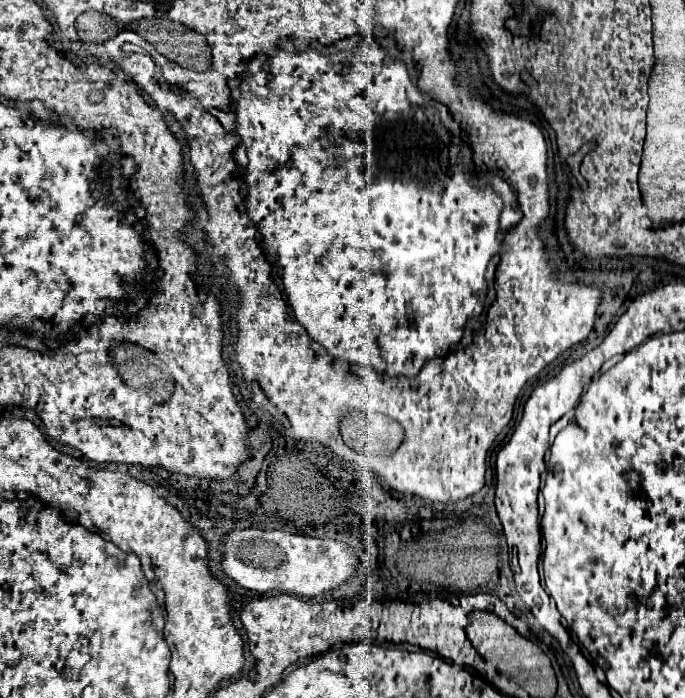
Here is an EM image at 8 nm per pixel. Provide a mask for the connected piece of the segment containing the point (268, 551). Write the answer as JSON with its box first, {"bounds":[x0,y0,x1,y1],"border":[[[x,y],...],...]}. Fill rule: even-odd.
{"bounds":[224,528,360,598],"border":[[[246,528],[234,530],[224,540],[224,572],[242,588],[260,594],[292,594],[300,598],[314,598],[348,582],[360,566],[356,550],[340,540],[314,538],[290,534],[280,530]]]}

